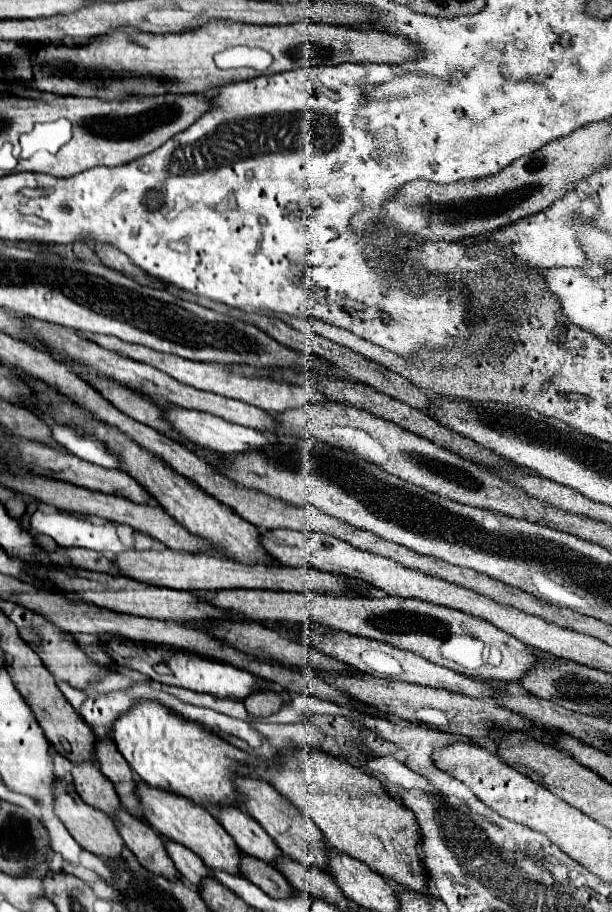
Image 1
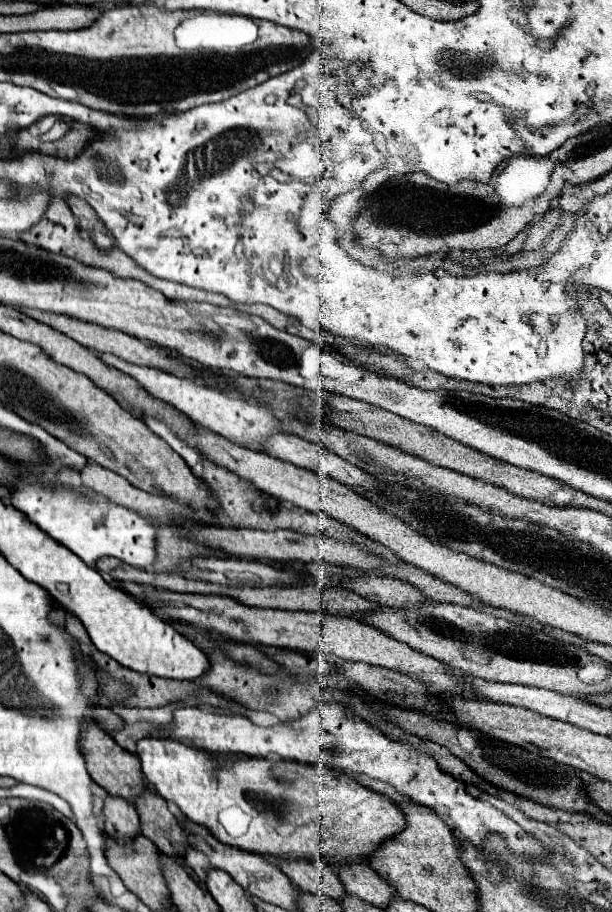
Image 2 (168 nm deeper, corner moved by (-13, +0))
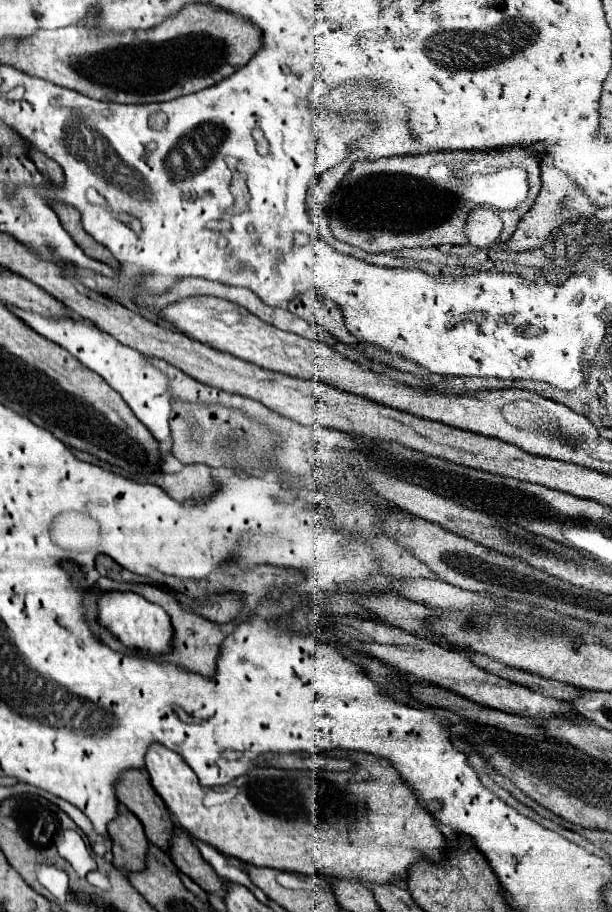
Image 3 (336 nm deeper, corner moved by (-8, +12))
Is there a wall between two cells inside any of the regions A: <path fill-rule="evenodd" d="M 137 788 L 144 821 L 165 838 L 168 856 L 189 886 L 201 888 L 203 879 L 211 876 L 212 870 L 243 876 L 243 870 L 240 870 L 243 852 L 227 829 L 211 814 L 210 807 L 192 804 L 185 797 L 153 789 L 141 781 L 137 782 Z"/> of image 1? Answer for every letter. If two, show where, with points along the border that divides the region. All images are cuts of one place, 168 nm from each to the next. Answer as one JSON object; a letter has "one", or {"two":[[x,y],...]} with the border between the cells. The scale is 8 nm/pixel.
{"A":{"two":[[166,841],[168,839],[175,841],[189,848],[211,871]]}}

